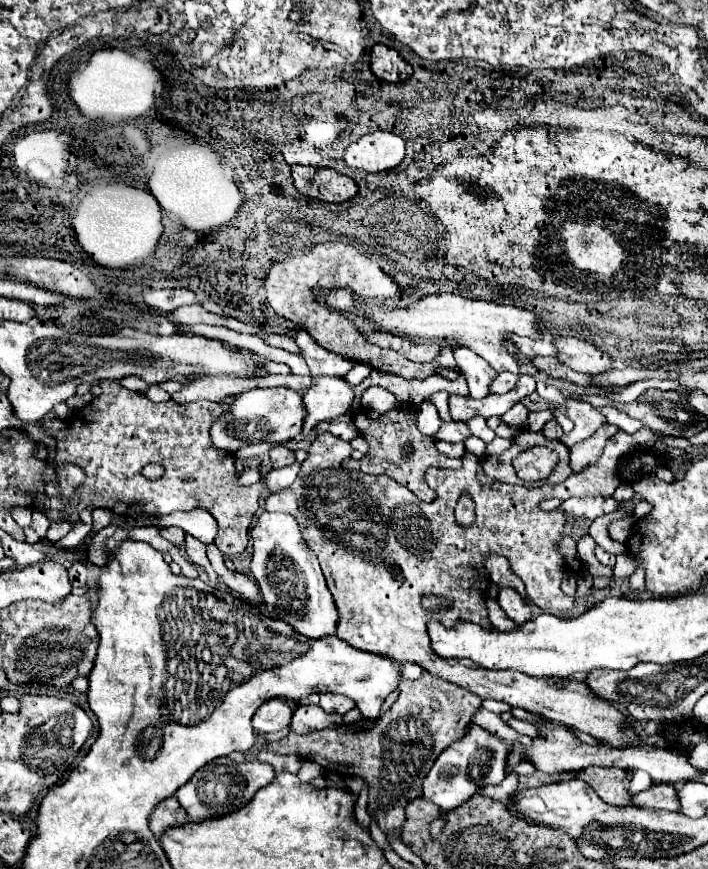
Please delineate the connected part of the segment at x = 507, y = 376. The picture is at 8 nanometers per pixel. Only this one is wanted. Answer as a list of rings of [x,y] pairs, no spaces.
[[[508,370],[498,372],[498,374],[496,374],[496,378],[494,378],[494,382],[490,384],[490,392],[496,392],[496,394],[508,392],[508,390],[512,390],[512,388],[514,388],[516,380],[518,380],[518,376],[516,376],[516,374],[512,374],[512,372],[508,372]]]

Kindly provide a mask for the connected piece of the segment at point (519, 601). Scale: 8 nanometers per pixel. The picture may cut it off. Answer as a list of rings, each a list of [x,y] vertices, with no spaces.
[[[500,588],[500,592],[498,592],[498,604],[506,612],[506,616],[510,620],[514,620],[516,624],[528,622],[532,618],[532,608],[530,608],[528,600],[522,598],[514,588]]]

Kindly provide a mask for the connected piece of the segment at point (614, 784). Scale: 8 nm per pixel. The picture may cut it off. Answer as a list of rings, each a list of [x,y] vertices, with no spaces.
[[[590,766],[590,768],[584,768],[580,772],[562,776],[562,780],[568,780],[568,778],[588,780],[588,784],[596,790],[596,794],[600,794],[600,798],[608,804],[614,804],[614,806],[628,806],[630,804],[630,796],[626,792],[628,782],[630,782],[628,770]]]

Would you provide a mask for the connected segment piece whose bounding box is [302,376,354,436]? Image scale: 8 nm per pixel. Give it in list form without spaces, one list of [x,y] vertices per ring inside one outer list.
[[[334,376],[314,378],[312,388],[302,396],[304,408],[306,408],[302,434],[308,436],[314,424],[344,414],[350,408],[352,398],[354,394],[344,380]]]

